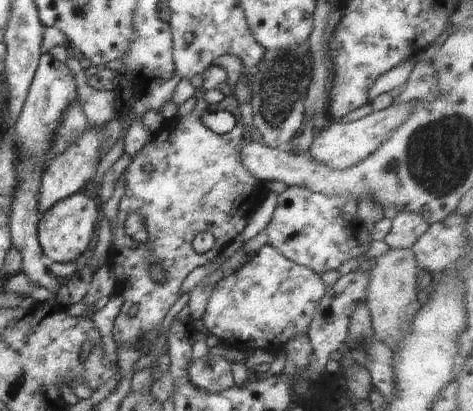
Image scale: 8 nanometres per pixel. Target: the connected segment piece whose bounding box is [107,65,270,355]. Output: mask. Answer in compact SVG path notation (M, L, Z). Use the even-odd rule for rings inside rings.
M210 65L204 72L202 72L202 86L198 87L195 90L195 97L196 97L196 105L195 109L191 111L189 114L185 116L180 116L177 113L175 115L166 116L165 120L161 122L161 126L156 130L155 136L152 138L151 141L148 141L136 154L134 154L133 159L127 169L125 170L125 178L126 186L124 188L125 192L124 195L121 197L121 203L119 204L119 212L118 212L118 222L116 226L116 232L114 232L114 241L111 242L111 246L107 252L107 258L109 263L114 268L114 272L116 274L116 282L114 288L114 294L123 296L125 303L122 304L120 307L120 314L115 318L113 324L113 336L115 338L115 342L118 341L119 343L128 343L131 347L142 351L143 354L147 355L154 339L162 334L157 334L156 328L158 326L167 326L167 322L169 318L173 315L173 312L178 308L178 305L183 301L184 296L178 294L180 292L180 285L182 284L183 280L192 272L192 270L196 270L198 266L205 265L207 262L210 262L213 258L218 257L219 254L223 252L224 247L229 245L233 242L234 238L241 233L246 225L250 222L252 215L260 208L262 201L266 198L268 193L270 192L269 186L267 182L259 181L257 178L252 176L252 173L249 173L245 166L242 164L242 161L239 159L240 151L243 147L243 142L246 140L244 136L244 131L242 129L242 122L241 122L241 114L239 110L239 104L237 103L237 99L235 98L233 87L228 84L228 75L226 75L226 70L223 69L219 65ZM216 89L220 94L223 95L223 99L218 104L211 105L205 99L204 93ZM205 111L230 111L236 117L236 126L227 133L215 133L213 130L210 130L203 122L202 122L202 115ZM131 212L136 212L140 216L142 216L145 220L145 229L148 233L147 241L145 243L136 241L130 237L124 230L123 220L124 218ZM199 232L210 232L212 236L215 238L215 243L213 247L207 251L206 253L198 253L194 251L194 247L192 247L192 240ZM151 259L158 260L158 263L162 264L162 268L164 268L164 282L162 284L157 284L148 273L148 269Z

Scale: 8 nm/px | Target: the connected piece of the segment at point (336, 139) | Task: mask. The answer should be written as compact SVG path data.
M412 99L405 103L392 103L385 109L372 111L370 115L350 123L331 121L321 135L315 136L308 151L317 163L336 170L354 166L370 156L393 135L393 132L411 115L417 102L418 100Z

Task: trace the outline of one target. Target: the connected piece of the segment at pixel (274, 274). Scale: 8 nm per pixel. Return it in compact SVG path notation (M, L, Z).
M268 244L252 253L242 268L220 280L201 319L223 344L244 352L259 348L280 352L292 337L307 336L314 311L326 291L317 272L288 260Z

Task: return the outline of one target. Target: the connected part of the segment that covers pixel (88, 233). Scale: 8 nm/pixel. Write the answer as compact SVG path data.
M78 191L59 200L49 211L43 212L44 215L38 221L37 239L48 263L78 261L78 256L90 246L90 240L94 236L99 216L96 205L91 197Z

